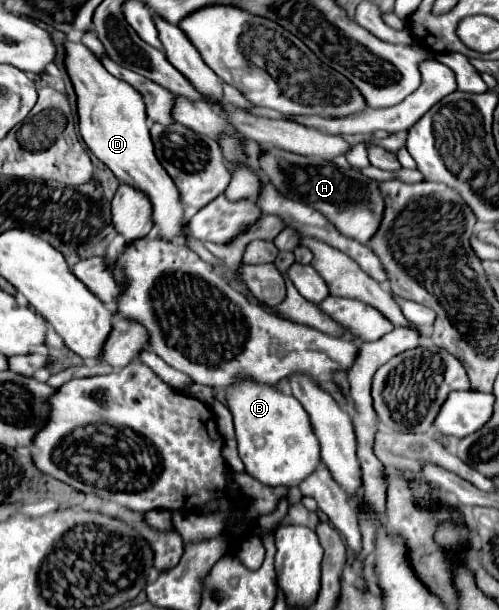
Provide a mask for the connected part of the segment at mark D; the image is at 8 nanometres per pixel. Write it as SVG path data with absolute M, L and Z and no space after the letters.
M64 42L64 50L64 66L76 92L78 126L82 140L96 154L96 158L102 160L116 174L120 182L128 182L130 186L148 192L154 206L156 226L160 228L162 238L184 236L186 218L180 204L180 194L154 154L154 144L146 124L146 110L140 92L128 82L122 82L116 76L108 74L102 62L84 44Z

